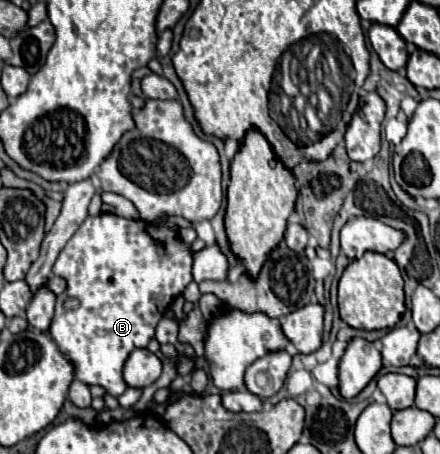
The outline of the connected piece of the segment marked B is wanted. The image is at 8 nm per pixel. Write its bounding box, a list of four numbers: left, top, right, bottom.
[48,212,192,398]

